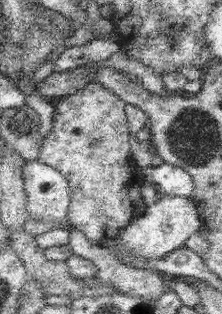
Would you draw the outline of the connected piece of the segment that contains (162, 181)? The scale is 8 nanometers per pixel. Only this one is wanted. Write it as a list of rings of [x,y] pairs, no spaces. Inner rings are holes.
[[[163,163],[157,167],[149,166],[140,169],[139,177],[153,183],[160,193],[185,195],[185,197],[192,198],[194,190],[192,178],[185,170],[176,165]]]

